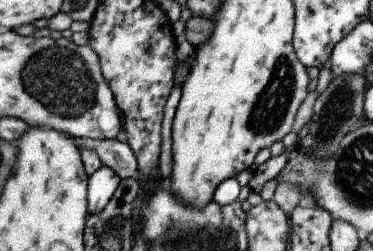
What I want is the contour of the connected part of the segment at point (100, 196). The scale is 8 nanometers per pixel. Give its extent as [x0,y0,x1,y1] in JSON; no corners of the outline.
[87,166,120,214]

